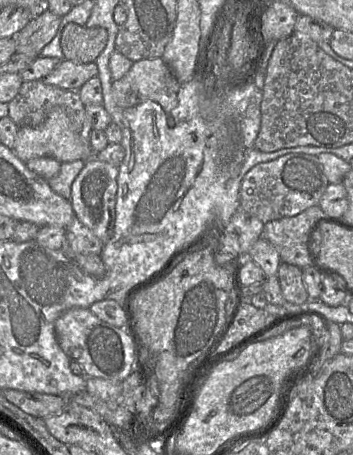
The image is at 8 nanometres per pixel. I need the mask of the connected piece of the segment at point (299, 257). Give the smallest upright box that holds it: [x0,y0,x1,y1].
[262,205,333,268]

